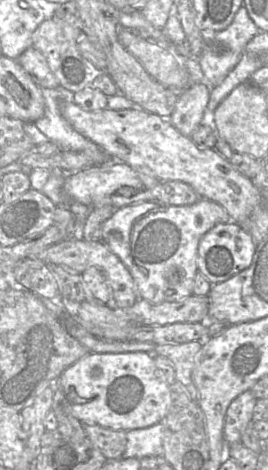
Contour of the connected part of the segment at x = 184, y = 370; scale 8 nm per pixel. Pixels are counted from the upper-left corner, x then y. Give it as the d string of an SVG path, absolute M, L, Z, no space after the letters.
M189 341L182 344L156 345L154 354L169 359L175 369L175 380L180 382L190 398L198 403L198 390L192 380L192 372L197 356L202 348L202 342Z

